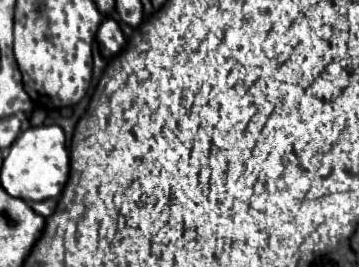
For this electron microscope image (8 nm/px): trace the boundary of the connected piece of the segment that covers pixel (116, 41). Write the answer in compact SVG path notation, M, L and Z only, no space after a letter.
M106 17L98 29L98 35L96 35L100 47L102 47L102 55L104 57L114 57L122 51L126 39L122 35L122 29L118 25L118 21L114 21L112 17Z

